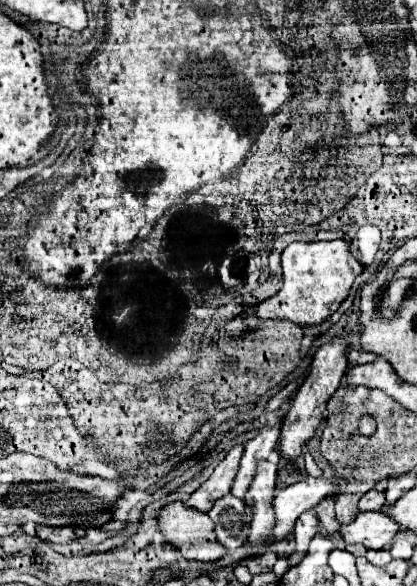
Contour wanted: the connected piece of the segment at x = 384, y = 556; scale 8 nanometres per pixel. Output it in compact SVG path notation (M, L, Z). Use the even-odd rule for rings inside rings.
M368 550L365 557L376 566L385 566L391 562L391 554L387 550Z

